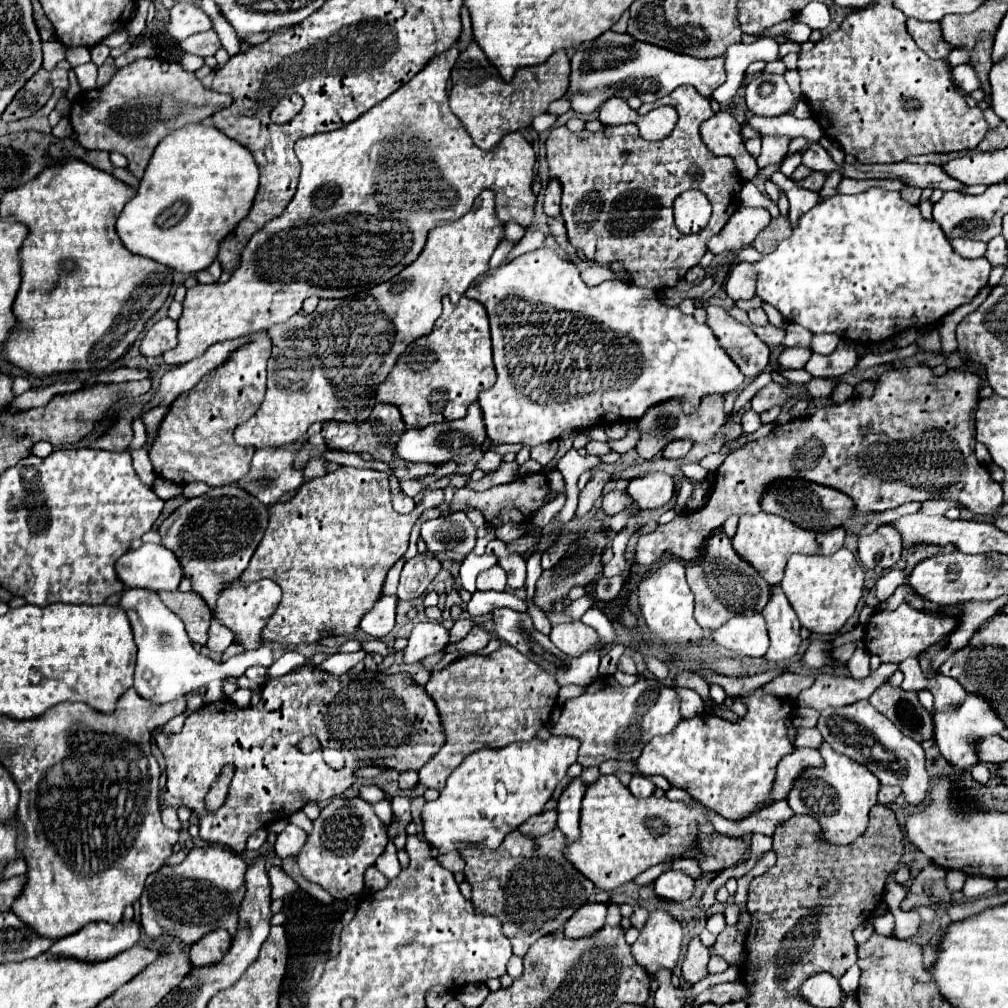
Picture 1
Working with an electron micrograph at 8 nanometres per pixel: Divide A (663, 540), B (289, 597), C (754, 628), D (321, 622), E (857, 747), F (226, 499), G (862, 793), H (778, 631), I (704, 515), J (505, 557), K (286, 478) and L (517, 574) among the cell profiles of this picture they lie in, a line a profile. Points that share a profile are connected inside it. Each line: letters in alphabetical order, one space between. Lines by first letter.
A I
B D
C
E
F
G
H
J L
K

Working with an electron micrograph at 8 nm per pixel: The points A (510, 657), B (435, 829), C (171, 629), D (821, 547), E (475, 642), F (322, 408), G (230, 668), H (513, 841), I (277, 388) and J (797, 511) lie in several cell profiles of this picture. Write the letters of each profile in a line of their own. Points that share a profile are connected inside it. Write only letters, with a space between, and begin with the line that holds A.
A
B
C G
D
E
F I
H
J

